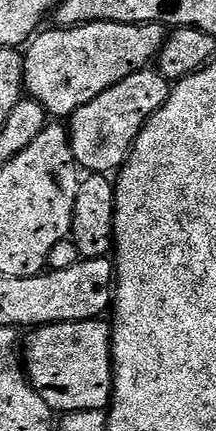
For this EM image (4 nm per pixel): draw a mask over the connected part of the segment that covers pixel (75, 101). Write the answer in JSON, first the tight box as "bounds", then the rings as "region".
{"bounds":[23,23,166,117],"region":[[[87,23],[81,27],[56,27],[47,31],[47,29],[41,30],[39,34],[35,36],[27,44],[26,50],[23,52],[24,57],[24,90],[27,98],[38,101],[45,109],[48,110],[49,116],[56,117],[56,115],[64,115],[63,117],[70,117],[74,112],[78,110],[82,105],[86,105],[90,101],[94,101],[94,97],[98,97],[98,93],[106,93],[106,89],[110,89],[110,85],[118,85],[118,81],[122,81],[126,77],[130,77],[134,73],[145,70],[149,66],[148,63],[157,58],[160,53],[160,49],[164,44],[166,38],[166,29],[161,23],[147,23],[146,25],[122,25],[121,23]]]}

